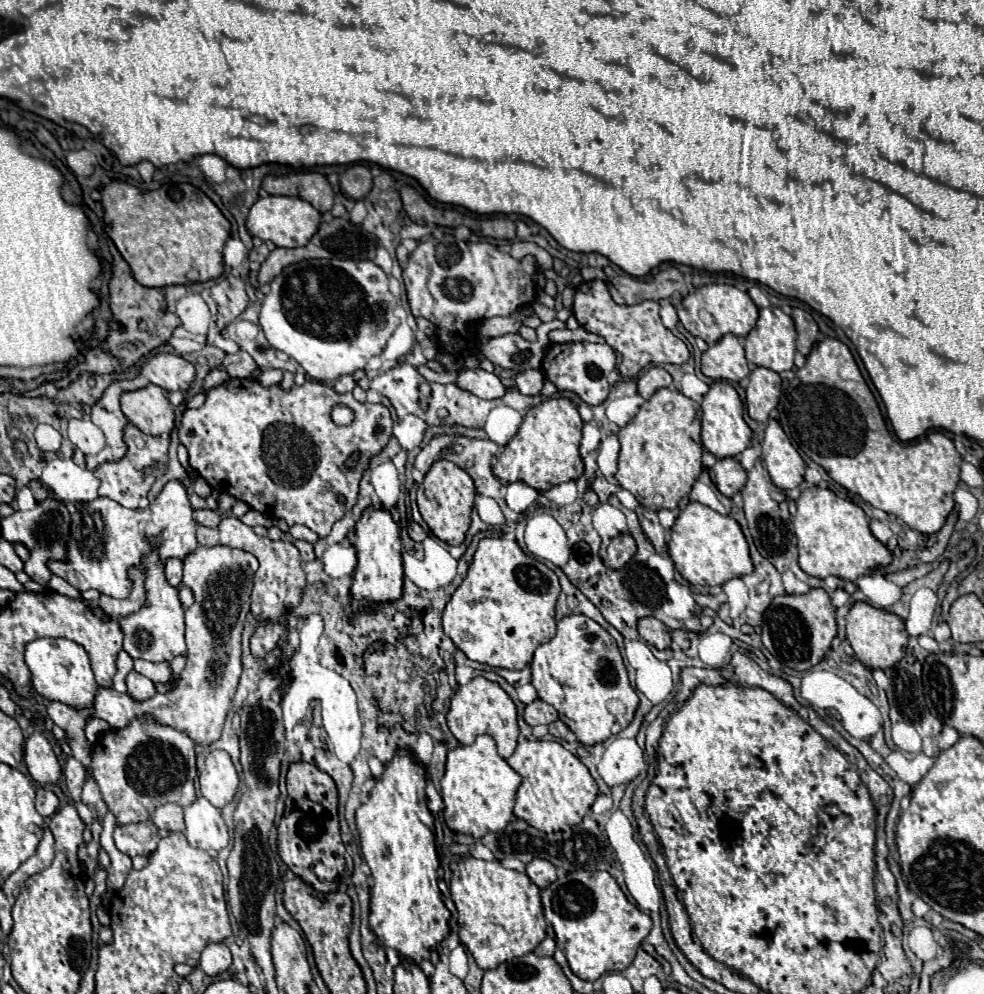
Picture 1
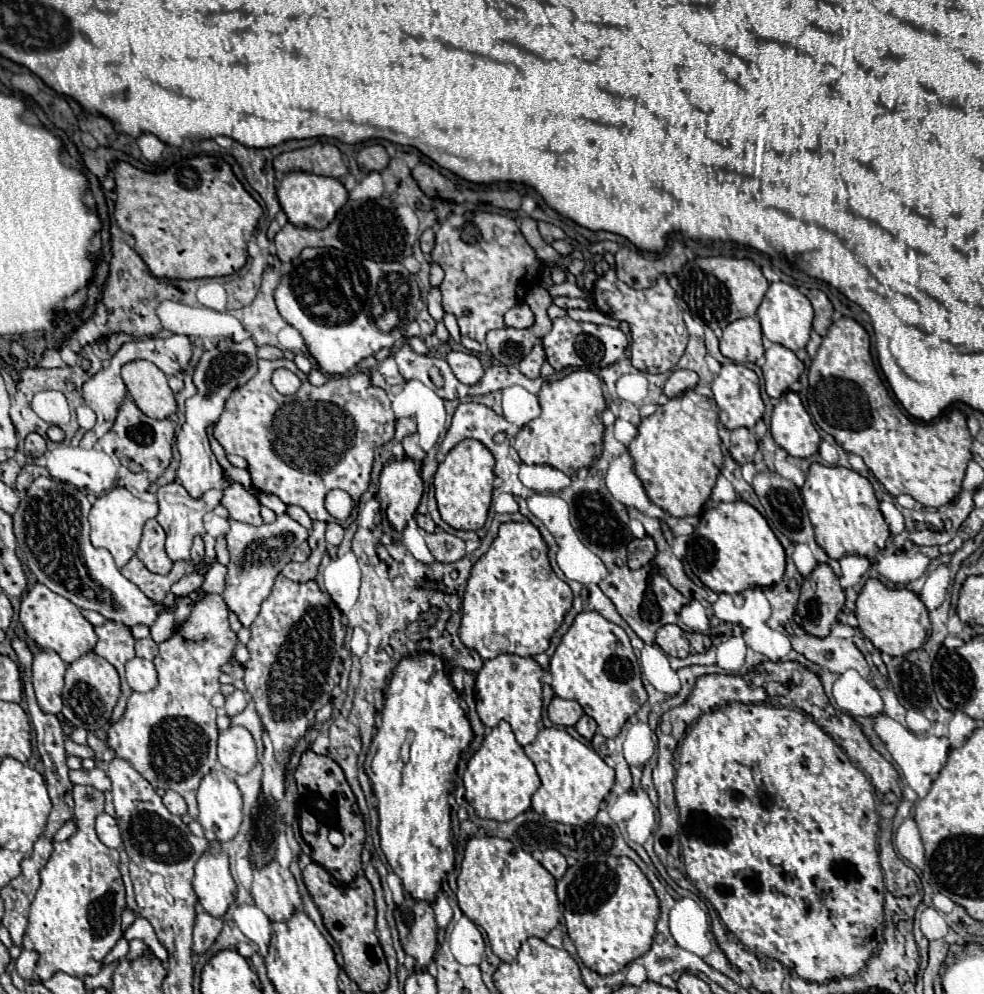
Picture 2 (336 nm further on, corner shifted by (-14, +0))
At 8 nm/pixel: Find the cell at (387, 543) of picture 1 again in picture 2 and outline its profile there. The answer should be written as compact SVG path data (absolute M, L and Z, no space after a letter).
M404 457L402 461L398 459L390 459L384 467L382 467L382 473L380 473L380 489L378 489L378 499L382 503L382 525L384 525L384 533L388 533L394 541L400 541L400 535L402 535L402 529L406 527L408 519L414 517L418 505L420 505L420 499L422 499L422 493L424 493L424 481L420 477L420 471L414 463L414 459L410 457Z

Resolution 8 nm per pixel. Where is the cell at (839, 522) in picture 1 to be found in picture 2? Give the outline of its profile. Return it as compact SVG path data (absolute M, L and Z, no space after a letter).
M812 463L806 473L806 483L800 489L804 507L814 525L816 543L832 557L840 559L844 555L864 555L874 557L880 549L886 547L890 529L882 517L880 503L874 495L874 489L866 477L860 473L834 465Z

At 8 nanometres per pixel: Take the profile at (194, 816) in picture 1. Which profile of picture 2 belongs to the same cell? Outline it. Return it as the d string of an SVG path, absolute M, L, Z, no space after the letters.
M212 767L198 787L198 823L210 829L216 839L230 841L242 823L242 793L222 767Z

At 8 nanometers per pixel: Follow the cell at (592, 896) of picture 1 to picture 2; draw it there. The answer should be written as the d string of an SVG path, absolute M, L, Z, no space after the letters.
M598 857L594 863L568 867L558 881L558 899L562 899L568 936L588 969L612 975L650 949L660 903L650 881L632 859Z

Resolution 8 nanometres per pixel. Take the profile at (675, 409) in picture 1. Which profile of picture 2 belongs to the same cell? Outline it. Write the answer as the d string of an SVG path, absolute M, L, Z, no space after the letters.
M676 397L676 399L670 399L666 405L660 405L654 415L642 419L642 423L638 425L638 435L630 441L628 451L630 451L630 455L632 455L632 459L634 459L636 475L640 477L640 481L642 481L642 485L644 485L644 489L646 489L648 499L650 499L654 505L658 505L660 509L664 509L666 513L674 515L674 517L688 517L688 515L700 515L702 509L704 509L704 505L706 505L706 501L710 499L712 487L716 485L716 477L720 475L720 467L722 467L722 461L724 461L724 455L722 455L720 445L722 445L722 441L720 441L720 437L718 437L718 407L716 407L716 403L710 401L710 399L702 399L702 401L696 401L694 413L684 413L684 411L682 411L682 399Z

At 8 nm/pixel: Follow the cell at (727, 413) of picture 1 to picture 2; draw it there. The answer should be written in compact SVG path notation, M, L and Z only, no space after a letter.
M740 363L722 365L712 381L714 399L720 407L720 423L726 429L752 429L764 413L758 375Z

